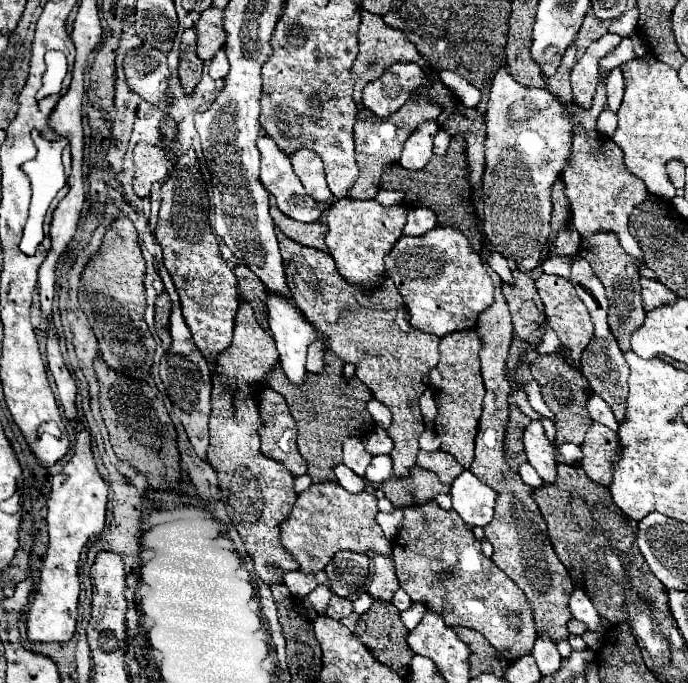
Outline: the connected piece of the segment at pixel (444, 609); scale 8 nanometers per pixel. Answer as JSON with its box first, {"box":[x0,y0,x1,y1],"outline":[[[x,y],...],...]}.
{"box":[391,500,537,660],"outline":[[[435,500],[421,508],[407,506],[403,514],[403,528],[391,540],[401,588],[415,602],[423,602],[431,612],[441,614],[447,626],[465,626],[481,632],[507,660],[531,654],[537,634],[525,594],[491,558],[483,556],[473,530],[467,528],[461,516],[455,510],[443,510]]]}

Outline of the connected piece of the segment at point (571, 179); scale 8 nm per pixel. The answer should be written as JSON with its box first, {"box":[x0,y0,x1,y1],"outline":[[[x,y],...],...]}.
{"box":[563,128,649,258],"outline":[[[575,128],[571,160],[563,170],[565,194],[569,198],[572,221],[581,232],[581,236],[589,236],[595,232],[613,232],[617,240],[623,244],[623,250],[633,258],[641,258],[639,246],[635,238],[627,230],[627,220],[633,208],[649,198],[645,182],[631,174],[623,164],[623,152],[613,140],[597,130],[585,132],[583,128]]]}

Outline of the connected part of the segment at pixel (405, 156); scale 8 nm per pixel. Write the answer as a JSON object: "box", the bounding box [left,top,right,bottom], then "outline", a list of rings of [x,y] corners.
{"box":[399,120,439,170],"outline":[[[427,120],[421,124],[405,142],[399,164],[407,170],[423,170],[433,158],[433,138],[439,132],[439,124],[435,120]]]}

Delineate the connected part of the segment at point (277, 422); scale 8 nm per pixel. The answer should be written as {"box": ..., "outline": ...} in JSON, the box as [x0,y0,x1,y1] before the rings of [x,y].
{"box":[259,386,307,476],"outline":[[[263,386],[259,390],[259,412],[263,418],[263,428],[261,428],[261,452],[273,460],[283,462],[293,476],[301,476],[307,472],[307,464],[301,458],[297,444],[295,444],[295,434],[297,426],[293,416],[289,414],[285,398]]]}

